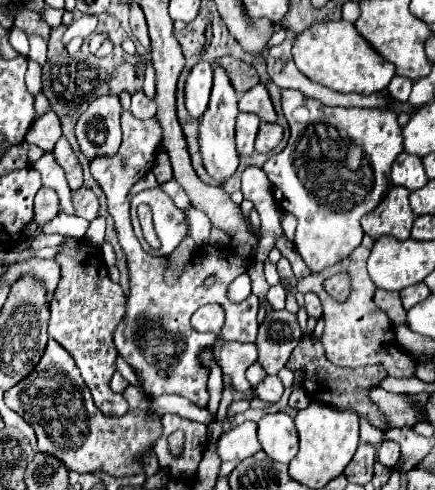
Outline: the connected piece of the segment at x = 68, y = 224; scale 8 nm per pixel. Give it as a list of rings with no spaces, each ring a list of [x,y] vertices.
[[[60,213],[52,221],[48,221],[48,229],[44,229],[44,233],[62,233],[62,235],[70,235],[70,237],[82,239],[86,229],[88,229],[88,225],[90,223],[86,219],[82,219],[82,217]]]

